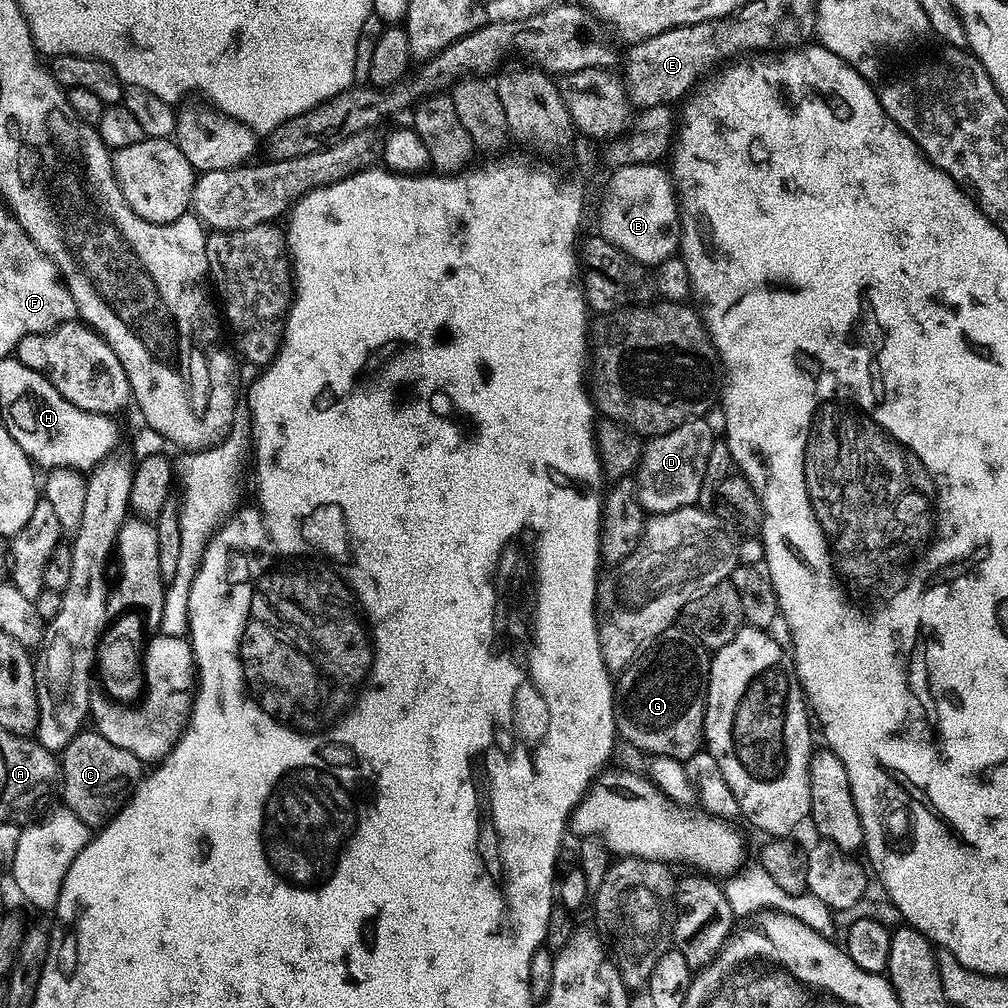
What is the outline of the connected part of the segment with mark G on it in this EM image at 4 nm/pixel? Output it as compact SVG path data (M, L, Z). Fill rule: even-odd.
M673 626L653 640L623 672L614 684L616 731L619 739L633 743L649 757L665 756L688 760L704 744L704 707L708 705L709 649L700 644L683 627Z

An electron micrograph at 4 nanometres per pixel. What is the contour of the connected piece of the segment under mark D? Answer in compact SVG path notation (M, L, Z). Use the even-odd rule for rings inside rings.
M705 417L688 420L664 435L653 437L643 447L634 479L639 504L645 513L670 513L676 509L693 507L697 503L710 450L716 439L709 422Z

